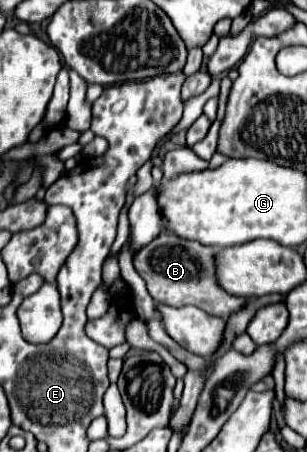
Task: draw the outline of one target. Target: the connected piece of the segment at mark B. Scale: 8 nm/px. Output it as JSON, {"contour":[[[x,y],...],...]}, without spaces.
{"contour":[[[159,234],[149,246],[133,256],[133,264],[141,278],[147,282],[147,290],[157,304],[167,306],[197,306],[205,312],[221,318],[229,318],[249,304],[249,298],[231,296],[217,282],[215,252],[211,246],[203,246],[193,240],[179,238],[175,234]]]}

